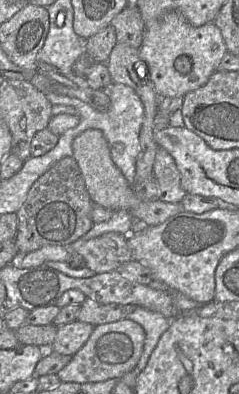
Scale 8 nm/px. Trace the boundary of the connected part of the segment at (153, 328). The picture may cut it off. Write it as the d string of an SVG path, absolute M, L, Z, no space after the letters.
M137 307L127 318L141 325L145 331L143 351L137 365L134 367L134 372L138 377L147 365L161 335L168 329L171 319L142 307Z

